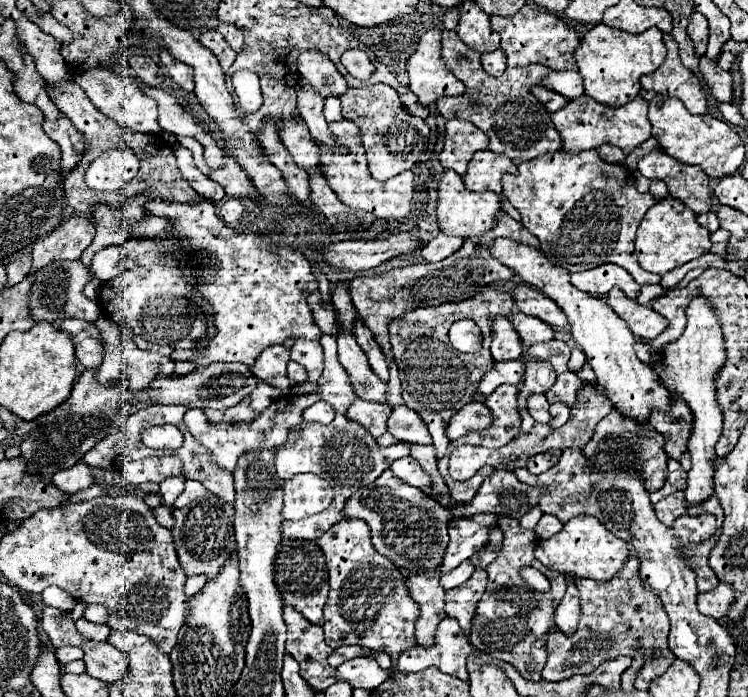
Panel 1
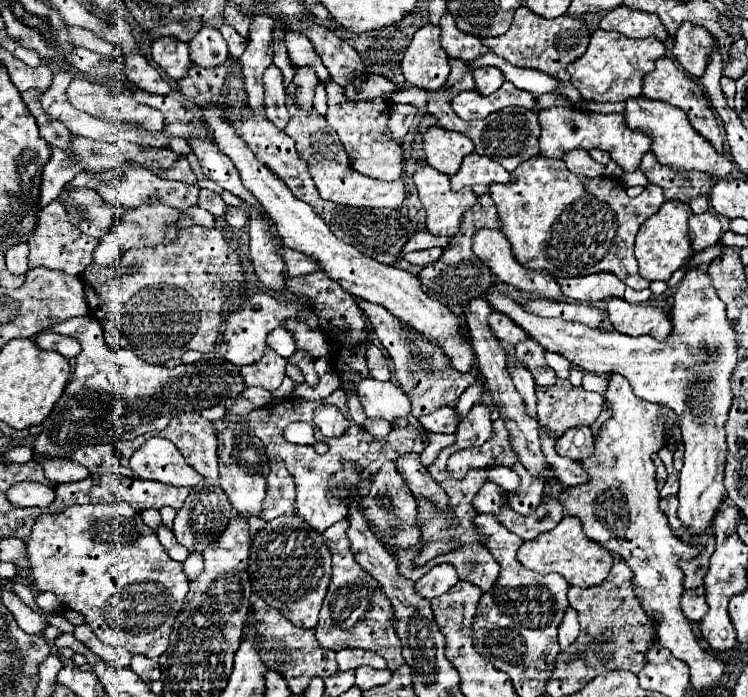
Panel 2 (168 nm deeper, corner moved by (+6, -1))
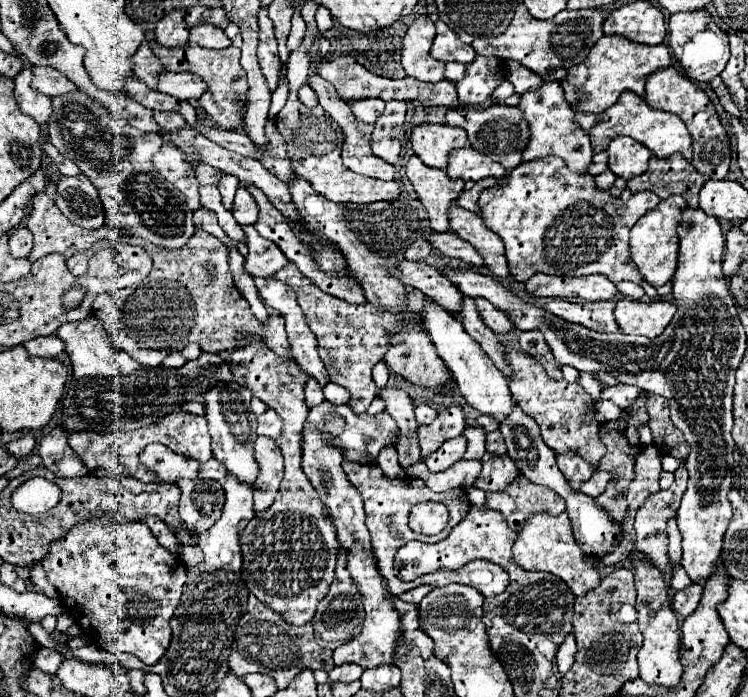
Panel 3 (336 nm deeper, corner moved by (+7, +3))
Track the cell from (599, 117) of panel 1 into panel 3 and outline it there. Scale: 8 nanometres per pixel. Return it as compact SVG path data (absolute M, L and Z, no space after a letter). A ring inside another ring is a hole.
M615 137L607 149L607 155L609 169L621 179L631 179L637 177L639 173L645 173L653 153L635 139Z

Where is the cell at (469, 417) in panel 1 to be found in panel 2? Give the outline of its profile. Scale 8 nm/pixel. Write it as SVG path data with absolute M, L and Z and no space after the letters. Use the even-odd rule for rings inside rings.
M454 407L438 409L430 415L420 417L418 421L424 425L424 429L436 431L436 433L456 433L456 427L458 427L458 415L454 413Z

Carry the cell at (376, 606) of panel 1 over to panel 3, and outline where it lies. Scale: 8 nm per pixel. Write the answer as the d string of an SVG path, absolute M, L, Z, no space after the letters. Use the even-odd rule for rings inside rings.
M339 549L337 569L335 569L335 581L331 583L329 593L317 605L317 613L313 617L315 637L321 639L327 645L339 645L339 643L345 643L345 641L353 639L355 635L361 633L361 625L363 625L363 597L357 591L353 579L349 577L349 571L343 567L345 561L347 561L345 549Z

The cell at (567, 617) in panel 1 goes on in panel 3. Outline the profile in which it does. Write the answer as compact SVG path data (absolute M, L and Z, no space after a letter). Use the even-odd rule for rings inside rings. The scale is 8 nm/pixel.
M567 635L565 641L561 643L559 651L557 651L557 669L559 669L561 677L571 669L573 661L575 661L575 651L577 651L575 637L573 637L573 635Z

